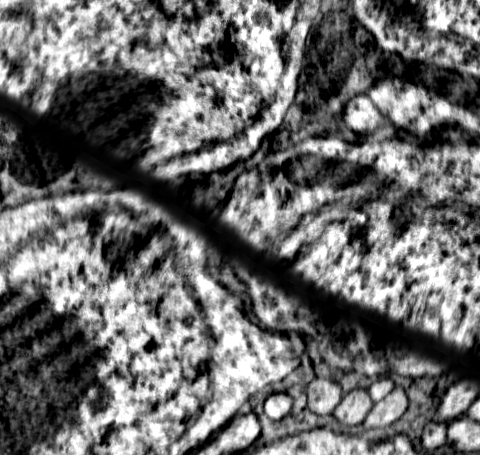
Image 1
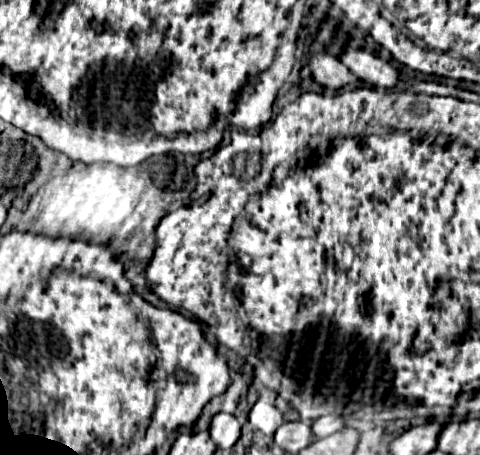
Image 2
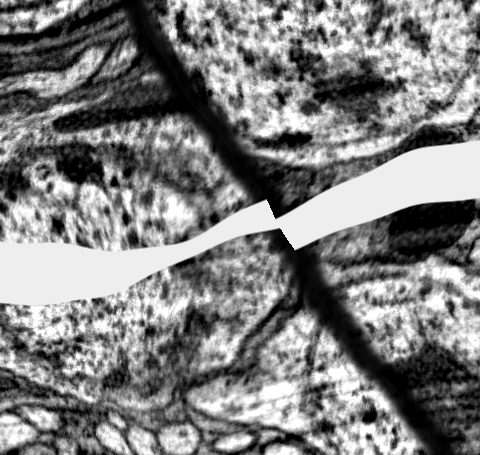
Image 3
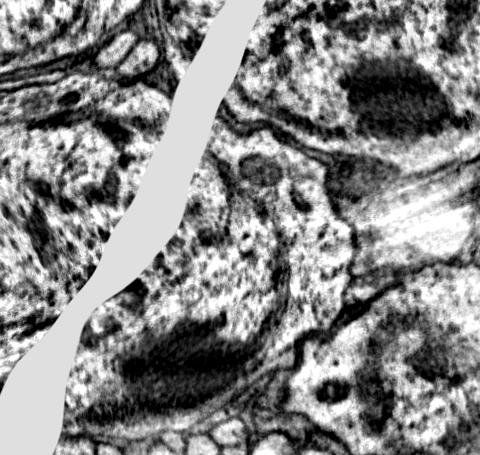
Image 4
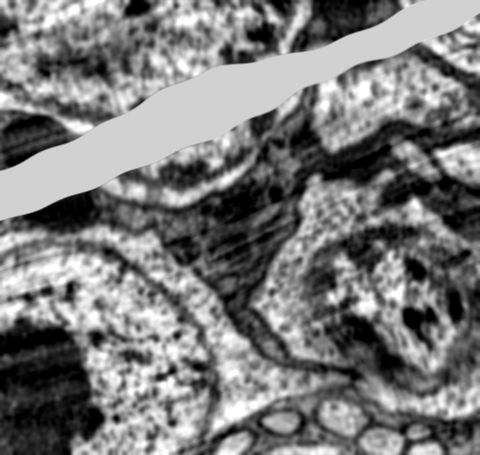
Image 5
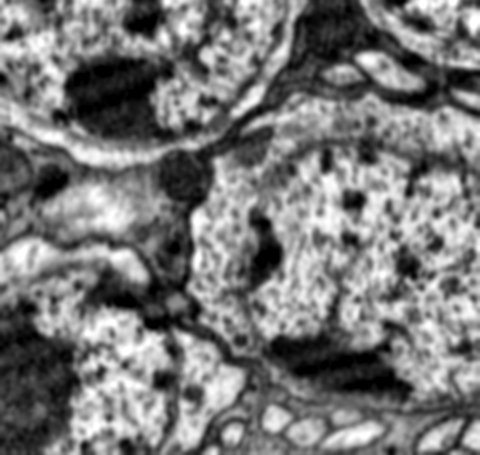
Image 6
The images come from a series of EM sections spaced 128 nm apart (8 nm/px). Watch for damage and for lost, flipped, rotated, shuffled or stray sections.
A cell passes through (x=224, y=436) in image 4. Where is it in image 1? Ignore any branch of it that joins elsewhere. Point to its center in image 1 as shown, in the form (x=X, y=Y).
(x=322, y=396)

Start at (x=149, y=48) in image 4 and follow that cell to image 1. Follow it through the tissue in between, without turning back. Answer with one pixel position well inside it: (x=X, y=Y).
(x=359, y=114)

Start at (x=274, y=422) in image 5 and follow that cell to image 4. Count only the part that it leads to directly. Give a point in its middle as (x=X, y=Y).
(x=274, y=451)

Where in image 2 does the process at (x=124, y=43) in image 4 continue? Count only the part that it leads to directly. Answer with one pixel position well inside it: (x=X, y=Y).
(x=373, y=70)

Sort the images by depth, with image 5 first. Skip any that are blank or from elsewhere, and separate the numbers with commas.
5, 3, 1, 6, 2, 4

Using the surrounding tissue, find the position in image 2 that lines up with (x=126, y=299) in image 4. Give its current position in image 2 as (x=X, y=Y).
(x=381, y=293)

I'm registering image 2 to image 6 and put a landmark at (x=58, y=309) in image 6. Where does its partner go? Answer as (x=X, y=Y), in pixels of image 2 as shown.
(x=48, y=290)

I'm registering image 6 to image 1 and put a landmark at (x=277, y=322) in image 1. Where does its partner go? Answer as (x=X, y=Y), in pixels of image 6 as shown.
(x=251, y=351)

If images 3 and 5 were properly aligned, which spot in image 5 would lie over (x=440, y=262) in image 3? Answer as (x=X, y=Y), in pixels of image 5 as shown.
(x=27, y=237)

